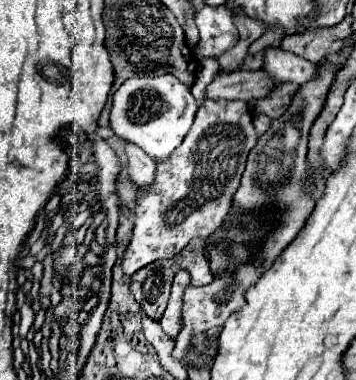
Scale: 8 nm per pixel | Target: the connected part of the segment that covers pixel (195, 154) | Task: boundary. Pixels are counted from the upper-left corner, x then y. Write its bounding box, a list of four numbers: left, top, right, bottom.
[122,101,258,277]

